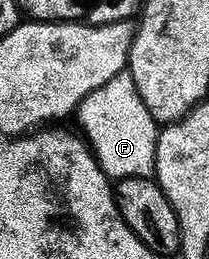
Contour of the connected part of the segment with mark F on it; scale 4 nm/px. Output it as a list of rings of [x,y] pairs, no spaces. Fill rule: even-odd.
[[[130,72],[113,75],[109,83],[101,83],[97,91],[85,95],[77,110],[78,117],[78,128],[107,177],[150,177],[154,174],[155,140],[159,137],[160,126],[153,115],[149,115]]]

